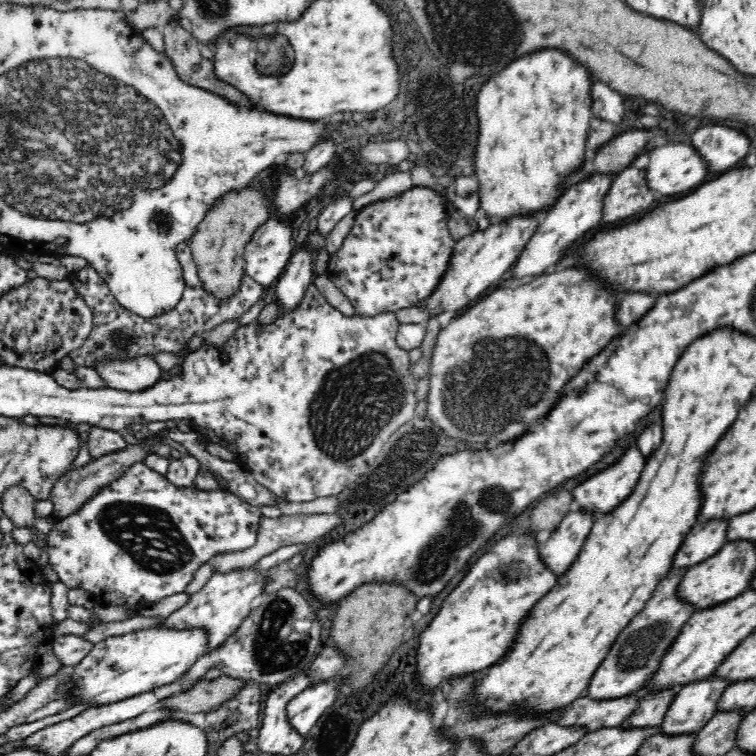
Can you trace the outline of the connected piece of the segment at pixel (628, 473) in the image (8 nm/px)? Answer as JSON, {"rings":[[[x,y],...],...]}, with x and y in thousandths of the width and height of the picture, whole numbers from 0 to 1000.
{"rings":[[[833,586],[831,593],[825,595],[825,599],[813,611],[794,620],[782,628],[778,635],[771,635],[759,646],[757,649],[759,669],[786,673],[794,681],[812,675],[837,649],[852,612],[852,601],[847,601],[841,587]]]}

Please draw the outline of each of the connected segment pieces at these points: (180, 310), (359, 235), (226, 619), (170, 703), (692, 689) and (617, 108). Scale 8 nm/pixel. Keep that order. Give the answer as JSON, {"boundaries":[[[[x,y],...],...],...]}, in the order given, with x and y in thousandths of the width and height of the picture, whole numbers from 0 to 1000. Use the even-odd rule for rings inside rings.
{"boundaries":[[[[247,319],[234,323],[233,336],[241,348],[245,382],[238,399],[228,410],[218,413],[214,418],[190,422],[167,410],[147,388],[142,373],[132,366],[123,354],[118,353],[93,364],[93,368],[103,388],[111,393],[114,402],[122,409],[123,433],[112,451],[91,471],[101,483],[119,485],[120,474],[143,471],[148,474],[165,475],[167,472],[200,471],[201,467],[221,466],[231,468],[242,463],[239,458],[253,458],[258,450],[267,446],[272,437],[283,434],[299,423],[312,423],[325,410],[347,393],[349,381],[332,365],[323,361],[319,365],[315,381],[295,396],[288,396],[283,388],[272,384],[265,372],[259,348]]],[[[550,246],[529,255],[528,258],[517,259],[517,262],[495,266],[492,270],[487,270],[487,272],[481,272],[481,275],[472,278],[468,299],[456,315],[454,324],[435,341],[433,364],[437,366],[437,370],[439,370],[439,373],[442,373],[442,376],[458,390],[460,397],[463,397],[466,405],[470,407],[470,413],[476,417],[488,419],[493,415],[504,414],[505,411],[525,411],[530,407],[557,402],[578,384],[582,370],[585,370],[587,362],[594,356],[598,336],[601,336],[602,317],[597,313],[594,307],[591,298],[593,287],[594,279],[591,276],[589,261],[582,255],[574,254],[574,251],[569,249],[556,249],[556,246]]],[[[339,747],[283,758],[276,766],[270,778],[255,786],[250,798],[228,810],[216,827],[235,832],[272,829],[272,837],[278,837],[275,858],[280,862],[320,825],[332,811],[333,794],[349,786],[358,767],[354,765],[354,755],[341,753]]],[[[295,893],[280,901],[267,897],[254,913],[220,923],[217,929],[212,929],[212,935],[226,937],[247,944],[267,942],[275,946],[286,937],[291,937],[294,931],[312,923],[320,915],[320,910],[325,910],[325,907],[328,907],[327,899]]],[[[940,892],[902,907],[874,958],[886,972],[923,968],[950,938],[950,926],[968,902]]],[[[786,111],[783,116],[784,155],[817,165],[827,156],[827,136],[819,122],[812,122],[803,111]]]]}

